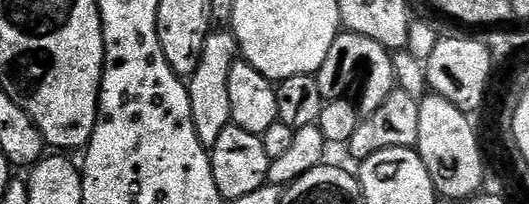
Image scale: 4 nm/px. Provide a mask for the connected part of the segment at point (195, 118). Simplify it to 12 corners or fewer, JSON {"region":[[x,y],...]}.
{"region":[[229,29],[206,38],[189,75],[194,137],[212,148],[232,125],[228,76],[240,58]]}

